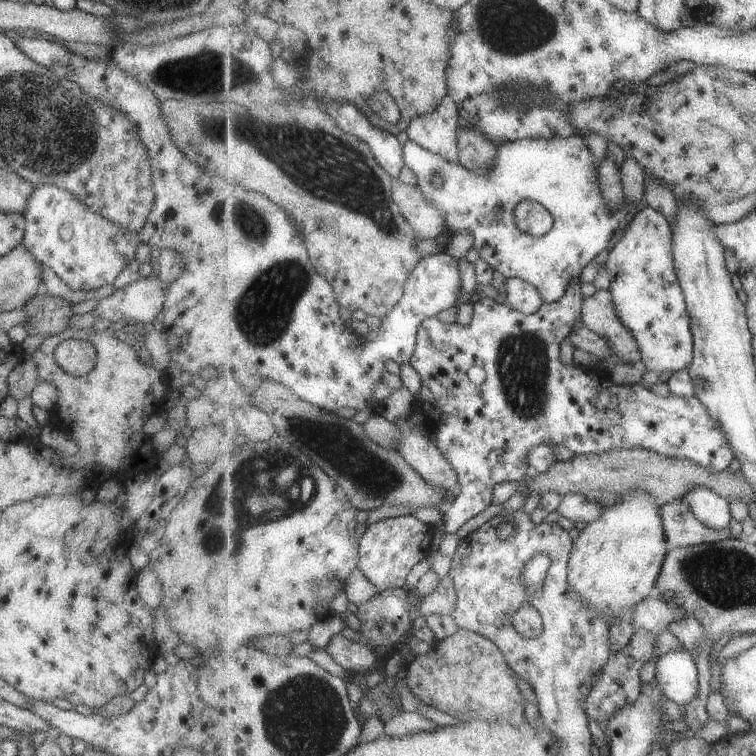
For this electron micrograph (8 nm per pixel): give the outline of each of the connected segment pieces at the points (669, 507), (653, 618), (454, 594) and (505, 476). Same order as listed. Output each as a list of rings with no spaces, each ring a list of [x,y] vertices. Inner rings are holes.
[[[685,499],[673,500],[662,508],[664,526],[669,544],[673,548],[727,541],[732,537],[732,530],[714,530],[708,528]]]
[[[647,598],[633,609],[631,621],[653,634],[662,634],[672,622],[686,620],[690,615],[683,606],[668,605],[657,598]]]
[[[450,574],[442,579],[440,586],[421,598],[421,616],[453,615],[459,606],[458,581]]]
[[[572,284],[571,287],[568,287],[568,292],[564,298],[557,300],[555,303],[545,303],[535,315],[524,314],[516,310],[512,305],[505,306],[500,304],[500,302],[496,302],[494,298],[484,297],[474,305],[473,321],[469,325],[461,325],[458,323],[446,324],[446,322],[440,320],[439,316],[424,320],[420,325],[417,349],[415,355],[410,360],[418,369],[418,372],[422,374],[422,378],[424,378],[424,390],[417,395],[417,398],[426,401],[427,418],[438,422],[436,441],[441,446],[442,452],[447,456],[447,459],[457,468],[461,483],[459,496],[455,498],[455,501],[448,507],[447,511],[445,511],[444,519],[447,532],[456,534],[470,518],[474,518],[474,516],[478,516],[480,512],[484,512],[484,510],[492,504],[492,498],[494,498],[492,495],[494,494],[496,484],[525,481],[527,474],[533,470],[530,463],[531,452],[536,446],[540,446],[544,443],[566,446],[576,455],[591,455],[594,453],[610,452],[614,449],[631,449],[636,447],[650,449],[667,457],[694,460],[694,462],[698,462],[698,464],[710,468],[712,472],[724,472],[724,470],[729,469],[730,464],[736,460],[736,452],[734,452],[732,444],[730,444],[730,440],[728,440],[728,436],[726,436],[726,432],[724,432],[724,430],[720,428],[720,424],[712,418],[707,404],[704,404],[699,397],[684,398],[672,394],[662,396],[662,394],[656,394],[656,392],[652,392],[652,390],[649,390],[649,388],[641,384],[637,384],[636,386],[619,385],[614,382],[610,374],[603,369],[597,371],[593,369],[587,370],[575,364],[572,366],[570,366],[570,364],[564,364],[564,360],[562,360],[563,342],[571,336],[574,331],[574,326],[576,326],[580,320],[583,320],[584,302],[583,285]],[[510,362],[520,362],[520,364],[522,364],[522,368],[518,368],[518,370],[520,370],[520,374],[518,374],[520,378],[518,378],[518,380],[520,380],[520,384],[525,382],[525,385],[522,386],[522,390],[524,390],[522,402],[520,402],[518,390],[512,392],[512,376],[510,376],[512,370],[510,370]]]

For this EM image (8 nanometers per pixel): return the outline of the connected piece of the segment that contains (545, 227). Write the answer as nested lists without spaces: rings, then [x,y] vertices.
[[[524,200],[516,208],[516,218],[518,226],[536,237],[549,236],[554,231],[556,218],[550,208],[536,200]]]

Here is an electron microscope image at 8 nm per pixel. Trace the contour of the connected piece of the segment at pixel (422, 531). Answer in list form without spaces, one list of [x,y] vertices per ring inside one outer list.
[[[413,514],[388,517],[374,522],[363,535],[360,551],[361,569],[382,592],[388,588],[402,590],[407,583],[408,575],[414,573],[412,570],[416,568],[416,564],[432,554],[434,529],[432,524],[423,522]]]

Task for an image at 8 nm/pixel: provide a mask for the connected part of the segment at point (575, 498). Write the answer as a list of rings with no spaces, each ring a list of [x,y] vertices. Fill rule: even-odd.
[[[570,493],[565,495],[558,512],[575,523],[585,522],[589,525],[598,522],[606,510],[608,507],[591,501],[584,493]]]

